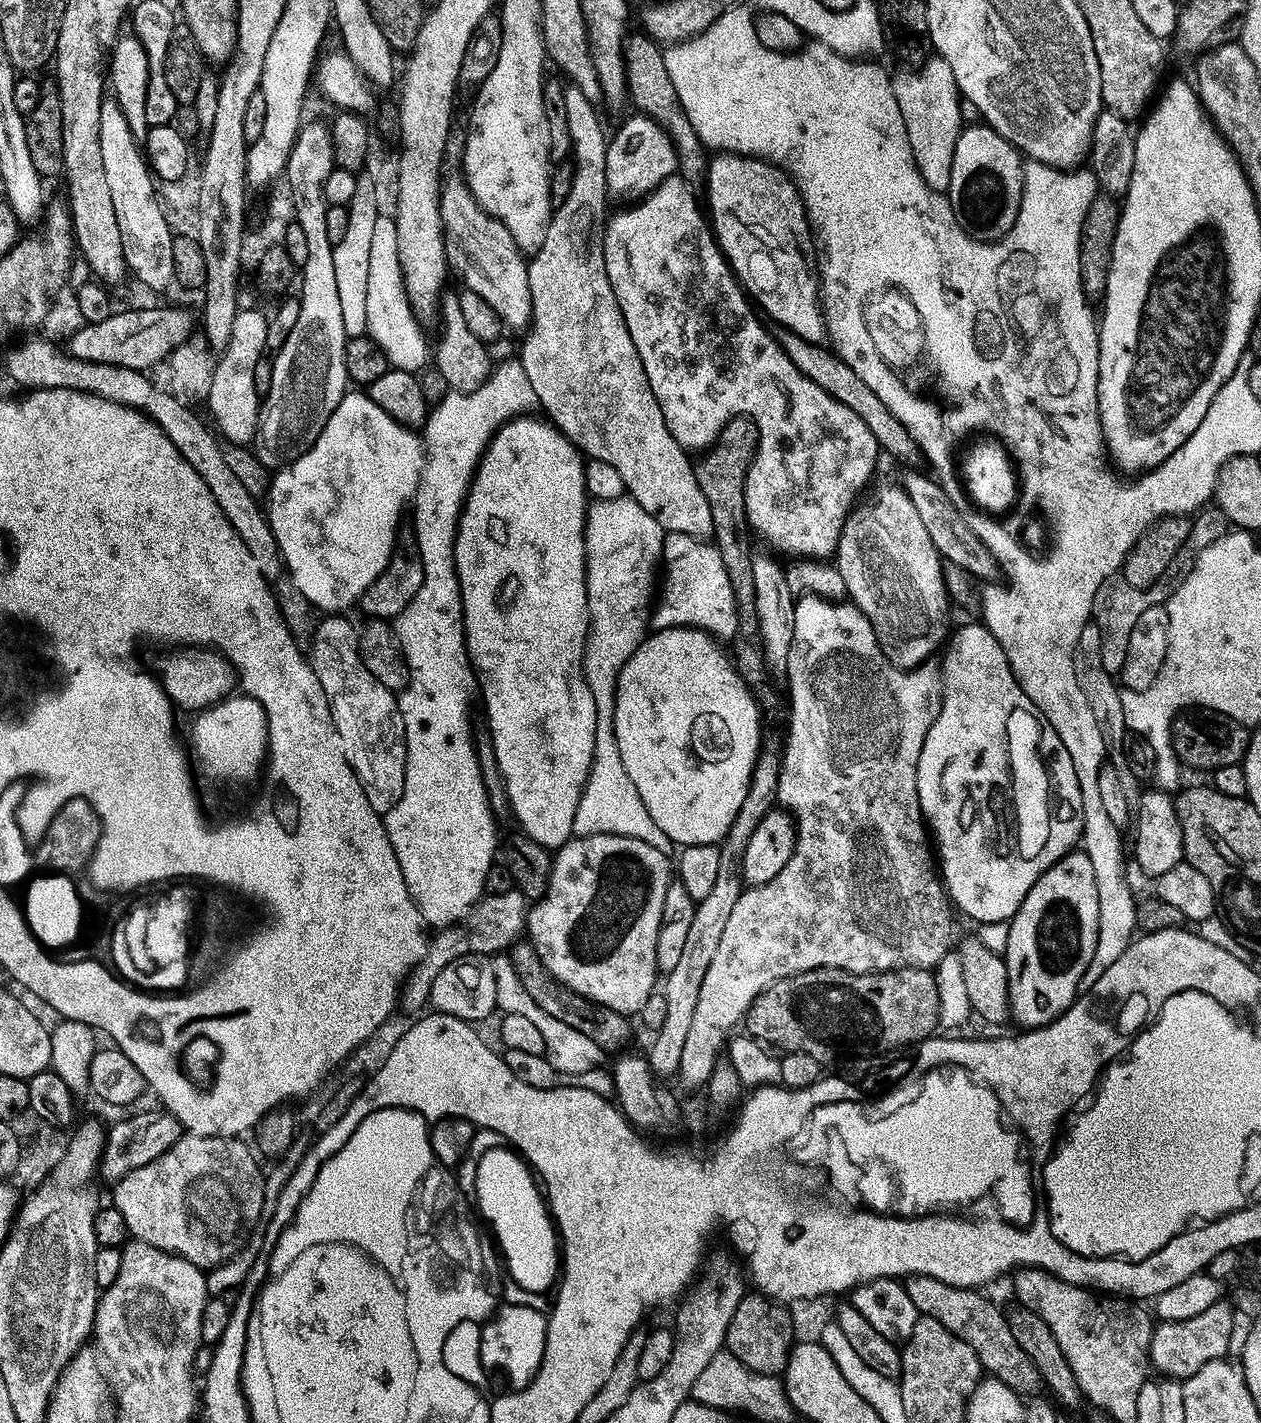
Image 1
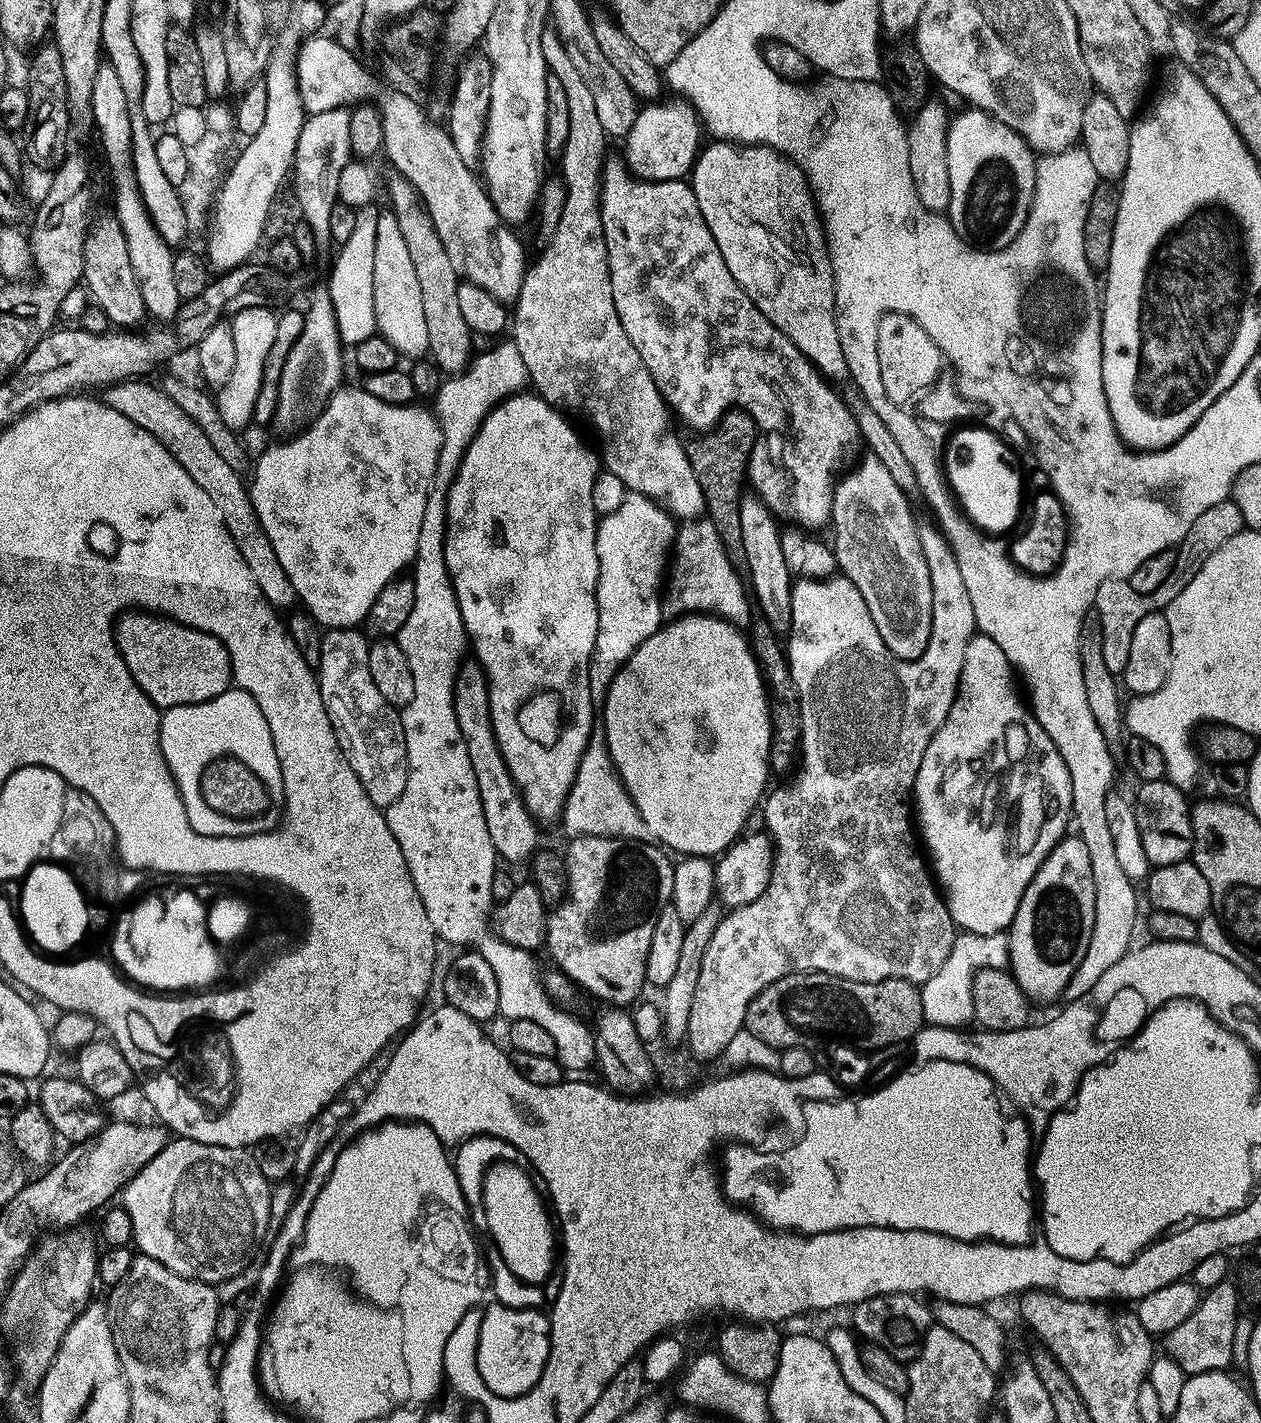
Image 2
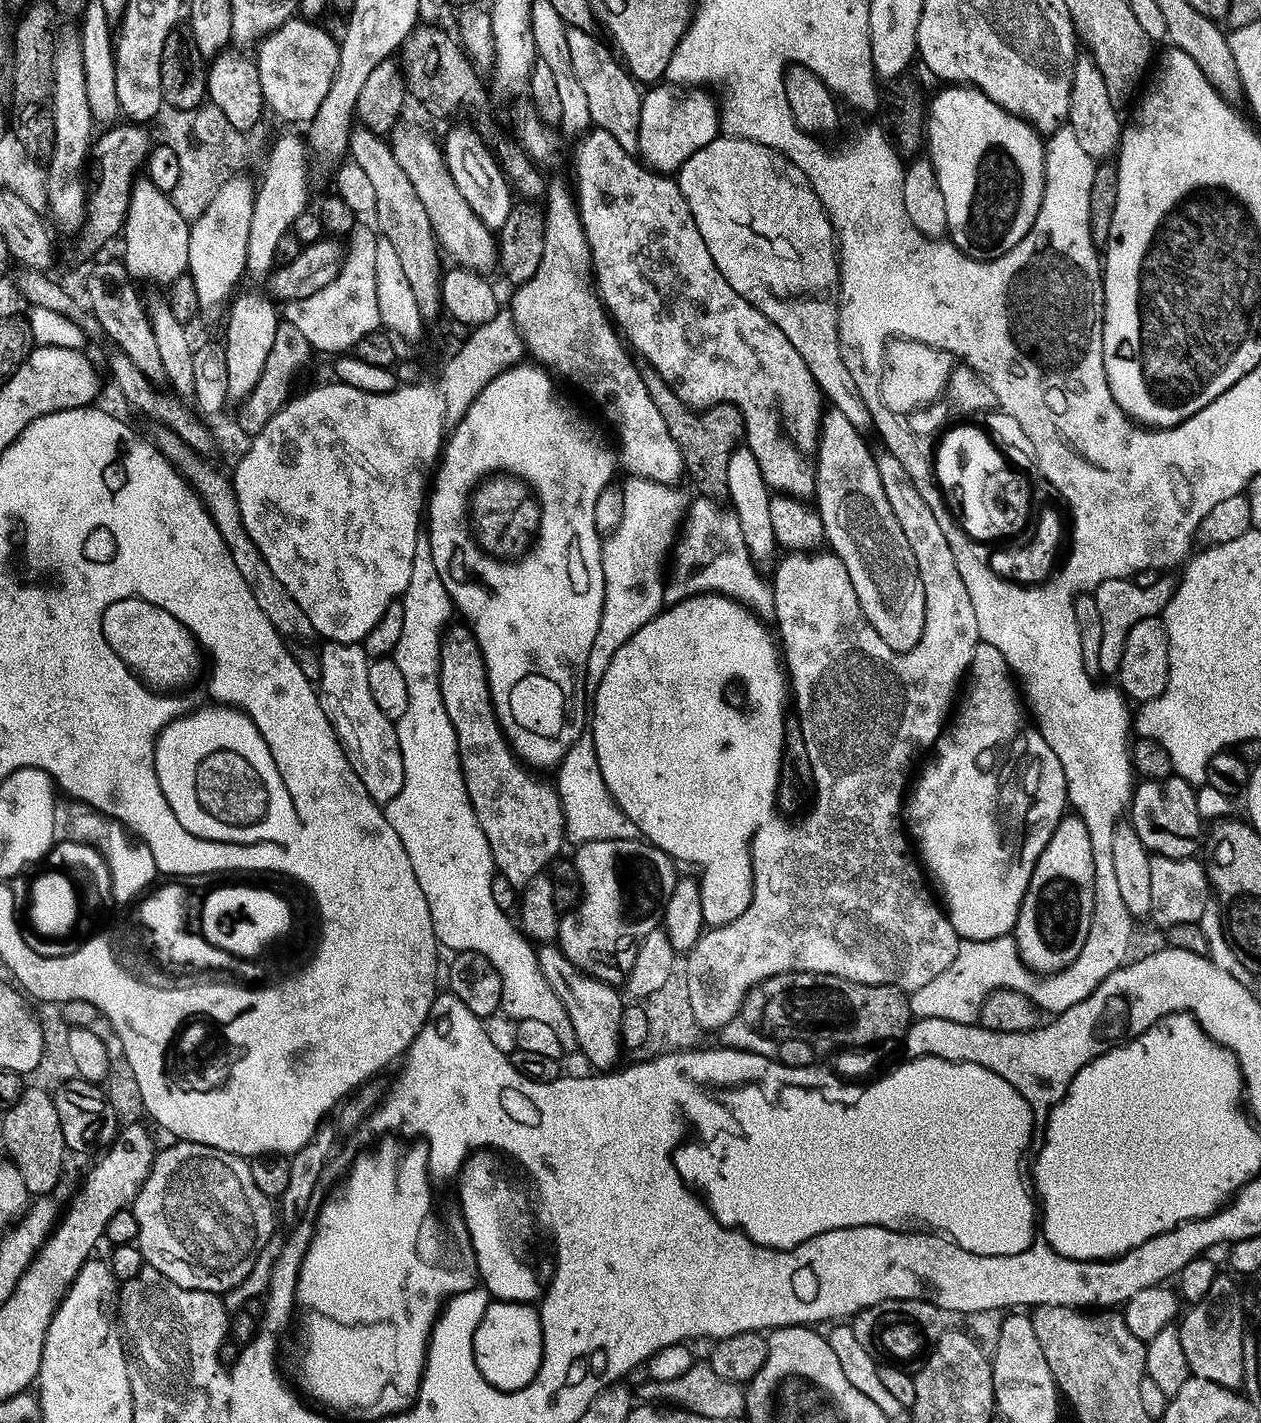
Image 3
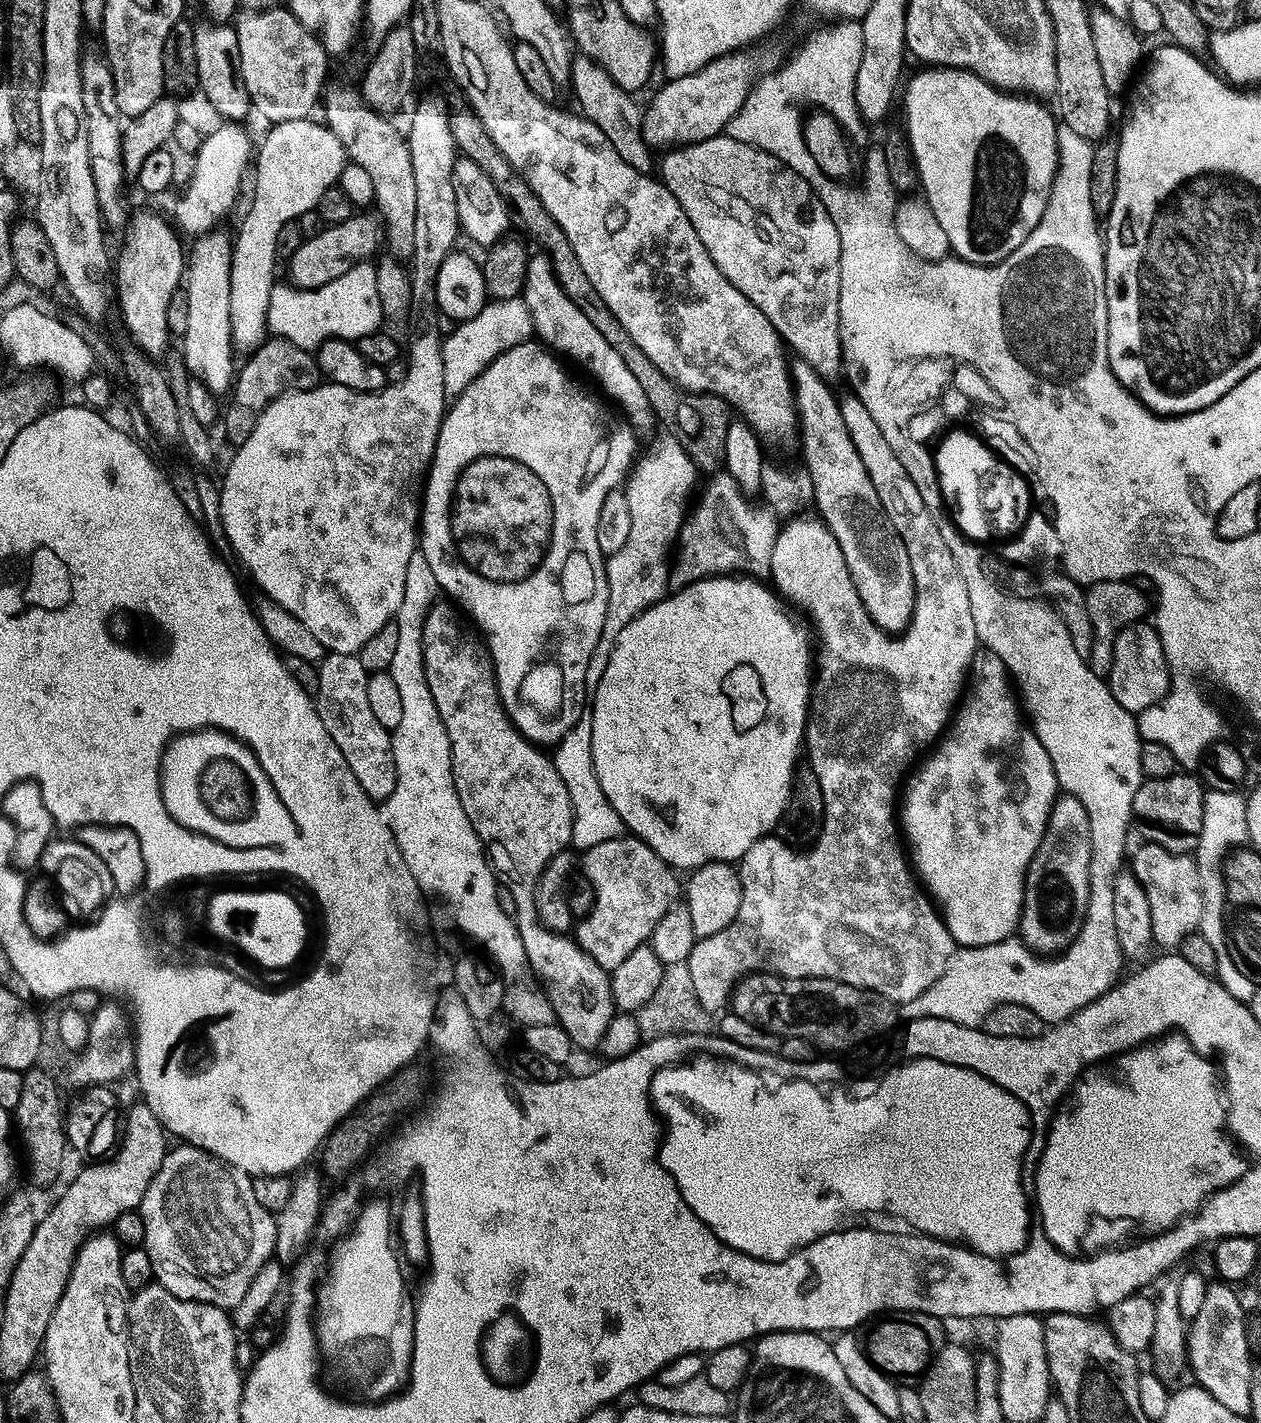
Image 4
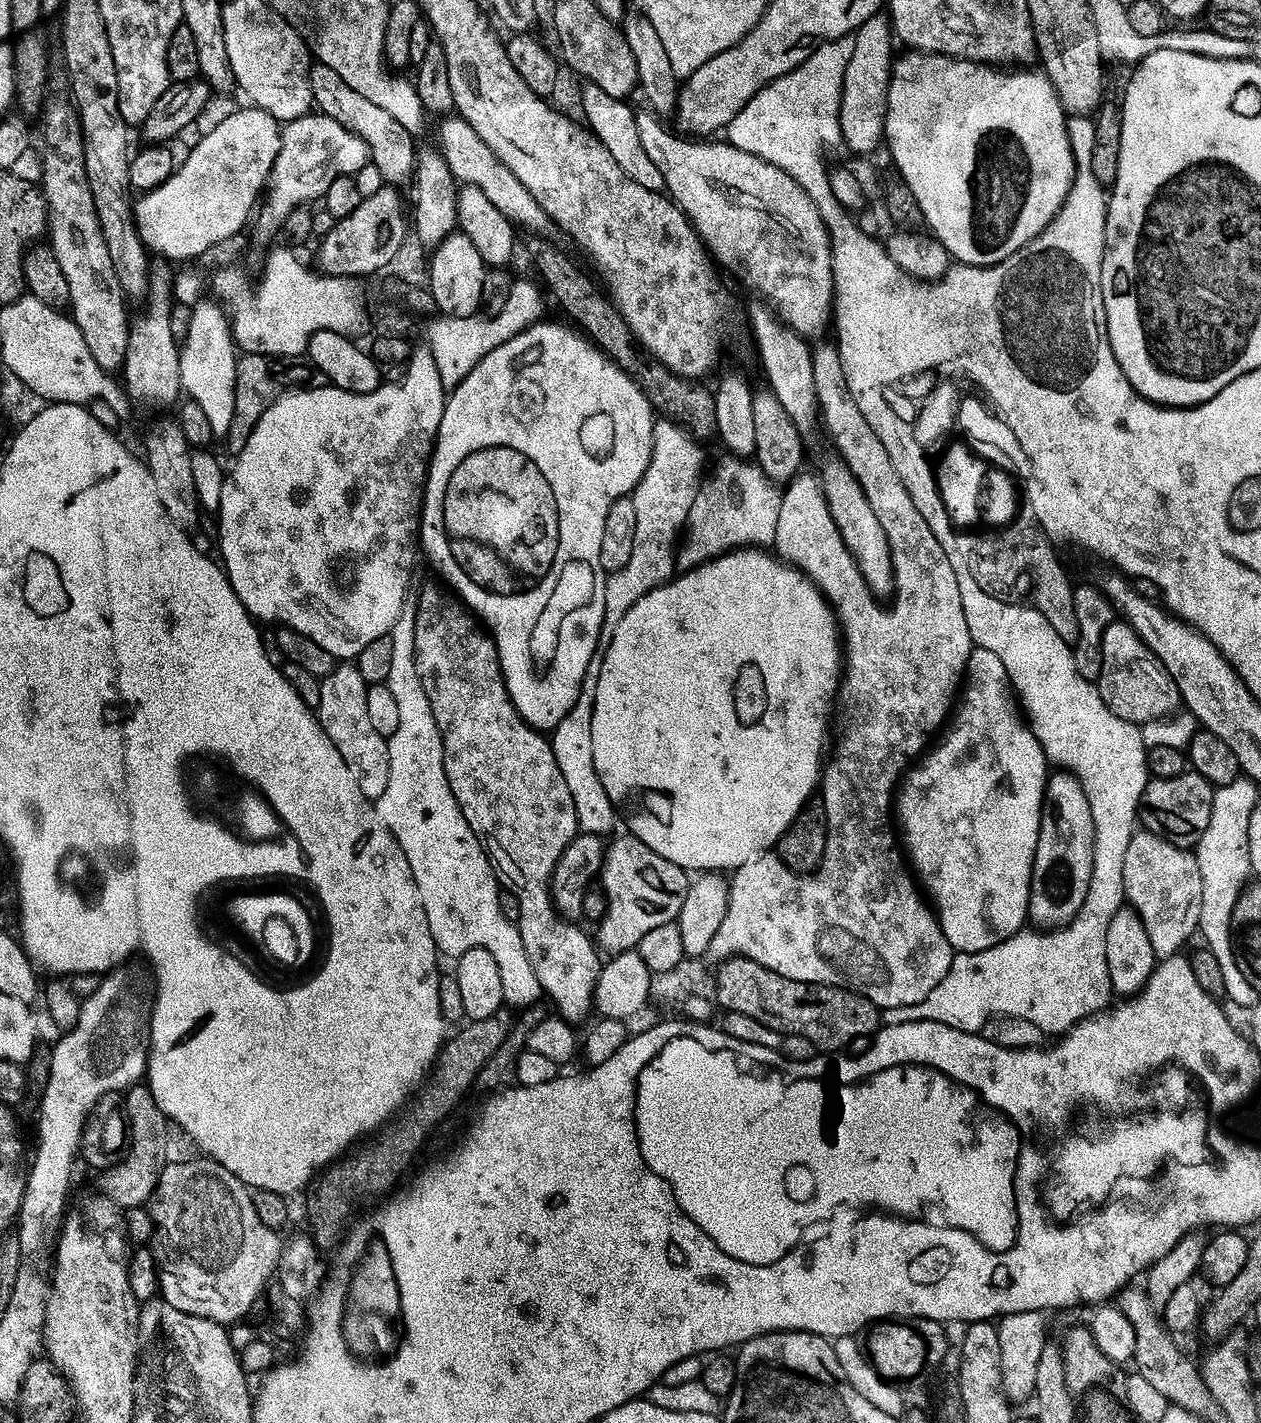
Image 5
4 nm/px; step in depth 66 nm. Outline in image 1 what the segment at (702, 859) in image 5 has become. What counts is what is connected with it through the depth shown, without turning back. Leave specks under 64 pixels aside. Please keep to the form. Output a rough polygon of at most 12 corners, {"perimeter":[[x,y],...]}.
{"perimeter":[[699,628],[620,671],[614,738],[654,826],[719,845],[760,745]]}

